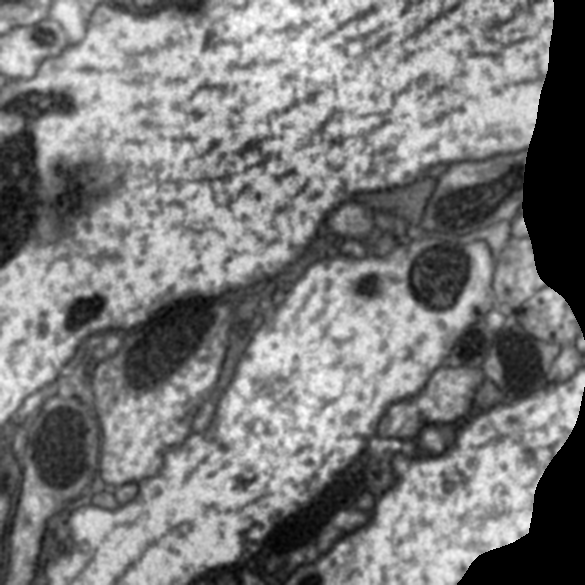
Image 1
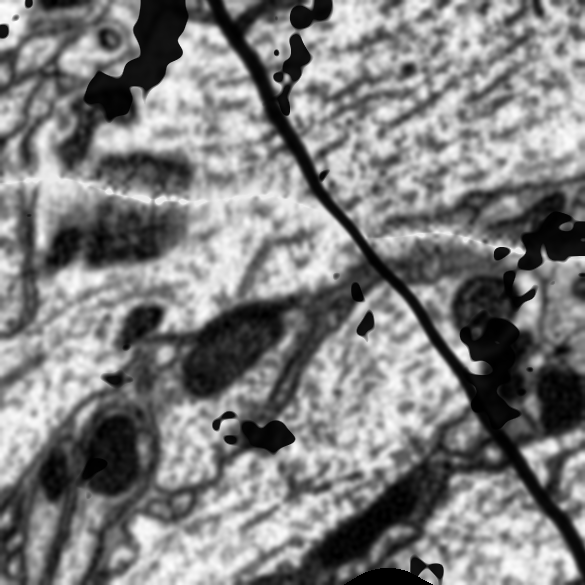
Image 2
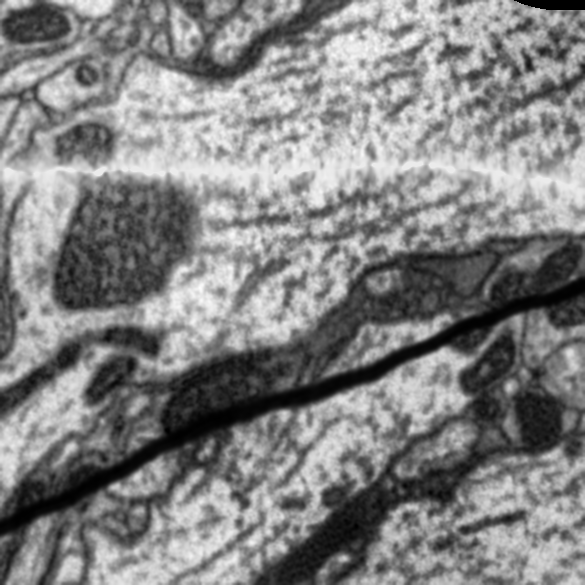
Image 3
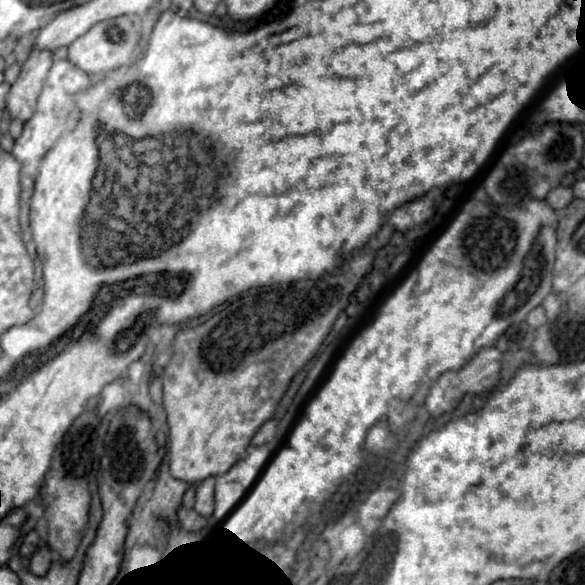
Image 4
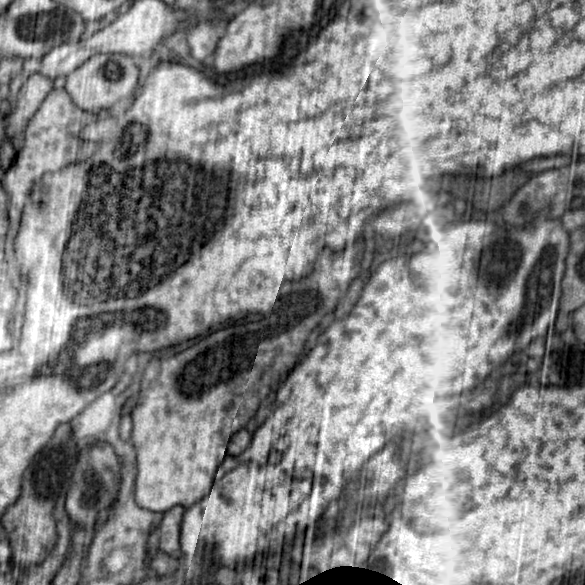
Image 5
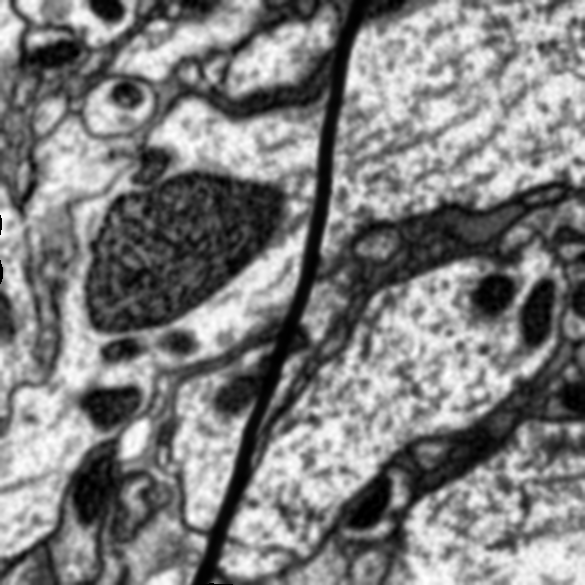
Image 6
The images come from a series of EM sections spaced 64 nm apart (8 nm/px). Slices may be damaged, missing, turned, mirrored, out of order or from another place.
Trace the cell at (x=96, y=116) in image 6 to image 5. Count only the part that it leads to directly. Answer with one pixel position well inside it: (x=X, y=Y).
(x=97, y=85)

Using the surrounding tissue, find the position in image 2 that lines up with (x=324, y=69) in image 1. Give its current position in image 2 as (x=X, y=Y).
(x=356, y=99)

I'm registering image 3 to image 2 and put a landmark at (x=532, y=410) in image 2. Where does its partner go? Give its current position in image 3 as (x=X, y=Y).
(x=510, y=431)

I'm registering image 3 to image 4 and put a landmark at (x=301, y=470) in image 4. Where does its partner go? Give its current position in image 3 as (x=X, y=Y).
(x=261, y=526)

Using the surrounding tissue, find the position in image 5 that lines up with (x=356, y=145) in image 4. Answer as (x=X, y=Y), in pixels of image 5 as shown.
(x=347, y=155)

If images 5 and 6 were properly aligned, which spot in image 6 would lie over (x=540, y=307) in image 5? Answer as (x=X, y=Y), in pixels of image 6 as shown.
(x=537, y=345)

